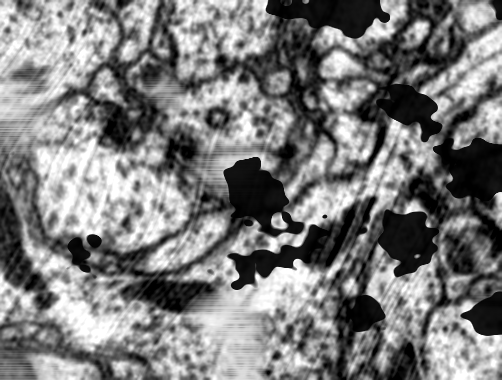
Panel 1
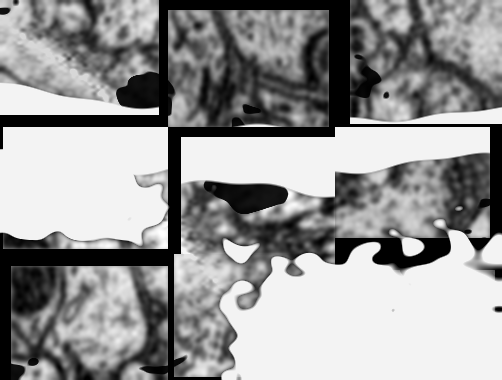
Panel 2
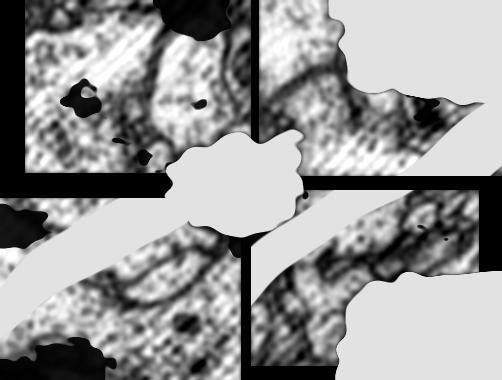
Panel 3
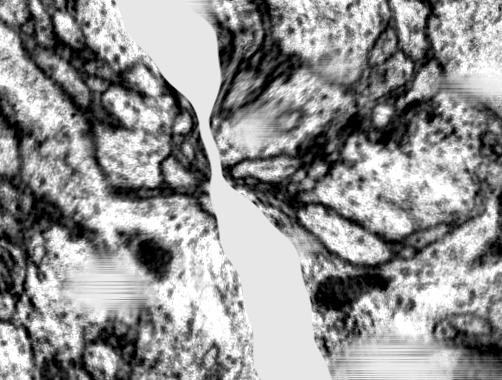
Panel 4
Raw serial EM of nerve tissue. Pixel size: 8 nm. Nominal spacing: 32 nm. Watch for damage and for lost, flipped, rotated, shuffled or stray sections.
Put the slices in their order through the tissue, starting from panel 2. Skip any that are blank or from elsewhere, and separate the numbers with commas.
2, 3, 4, 1

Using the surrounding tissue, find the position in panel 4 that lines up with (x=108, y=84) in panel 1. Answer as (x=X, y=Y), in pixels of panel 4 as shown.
(x=424, y=81)

